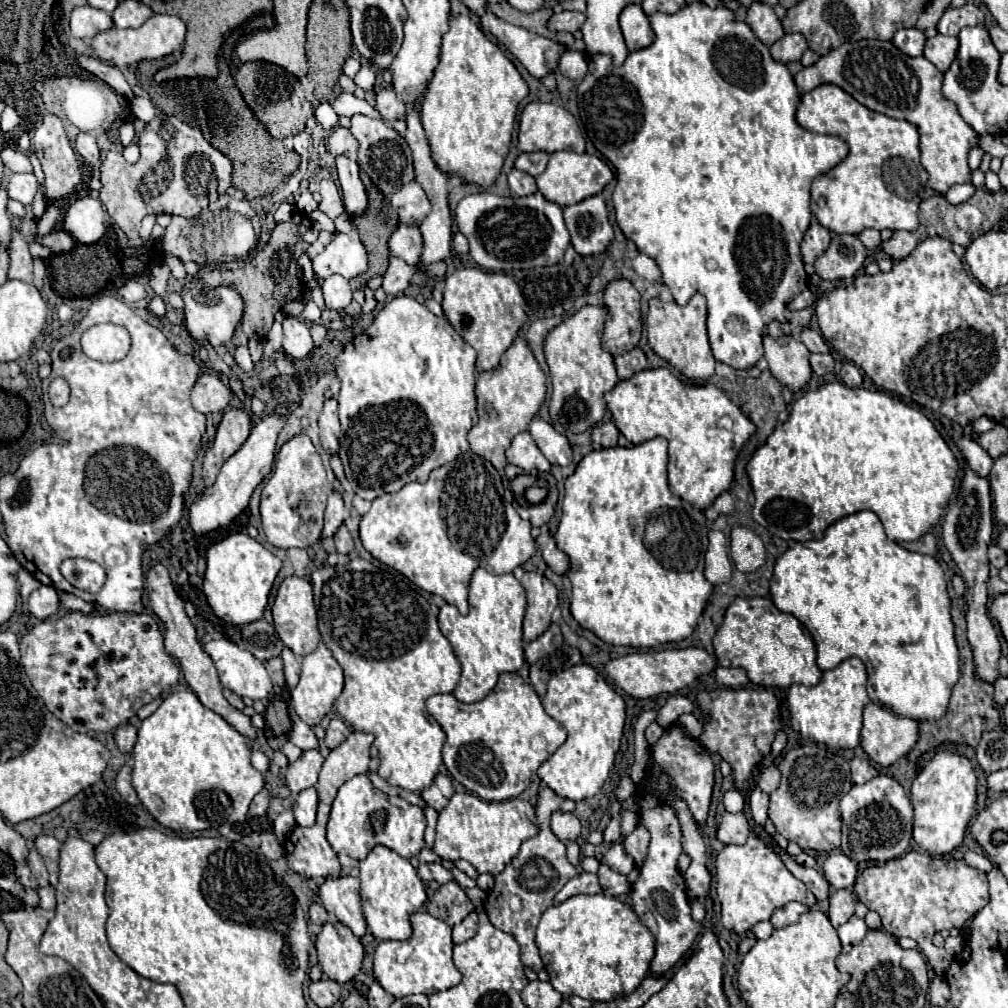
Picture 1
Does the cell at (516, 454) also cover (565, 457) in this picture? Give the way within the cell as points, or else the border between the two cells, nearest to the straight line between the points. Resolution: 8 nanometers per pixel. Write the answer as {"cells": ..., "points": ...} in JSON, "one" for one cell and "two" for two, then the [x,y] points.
{"cells":"two","points":[[528,430],[541,453],[543,453],[547,461],[554,468]]}

